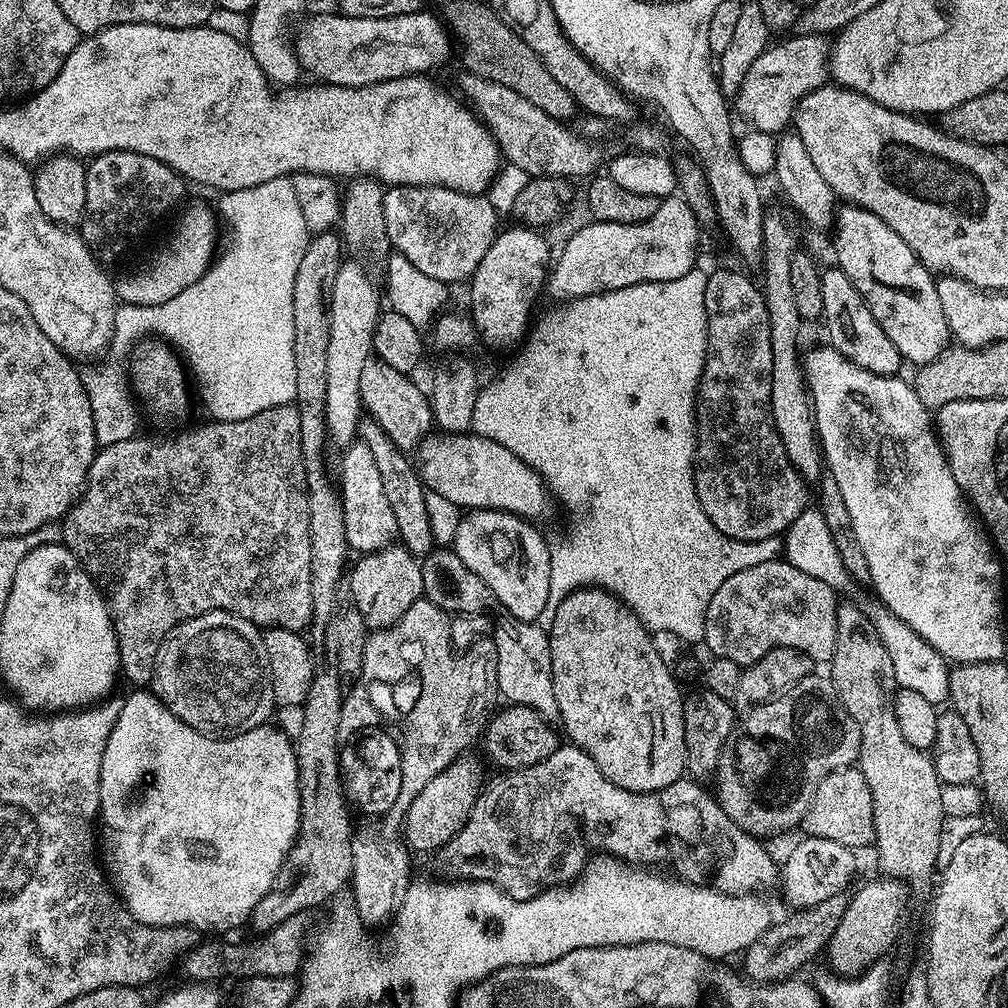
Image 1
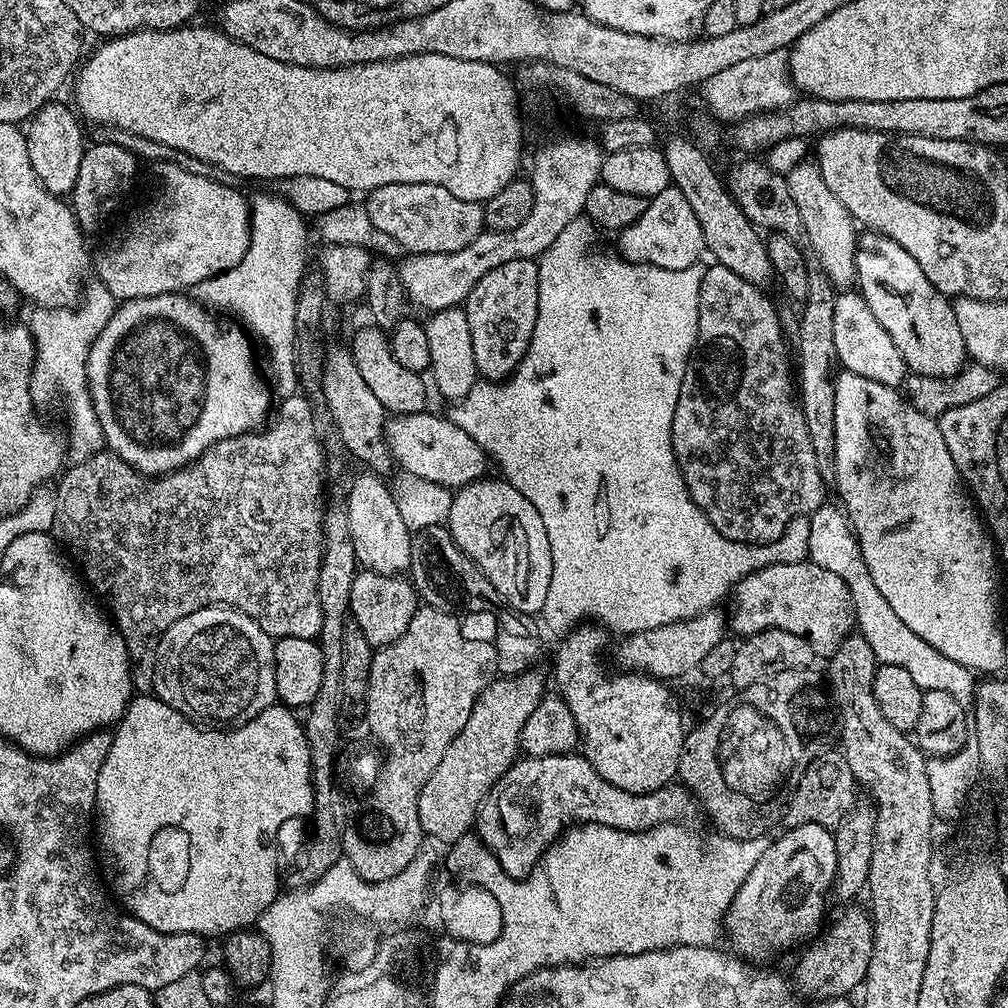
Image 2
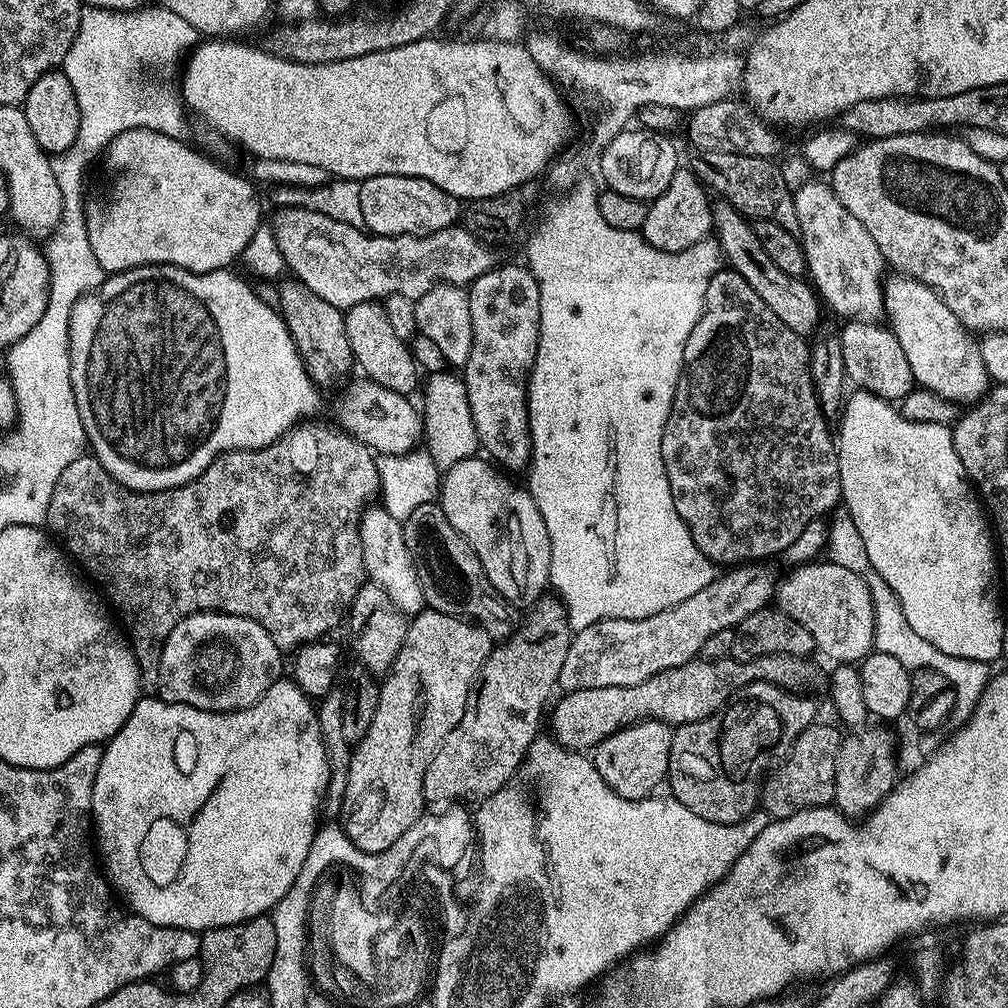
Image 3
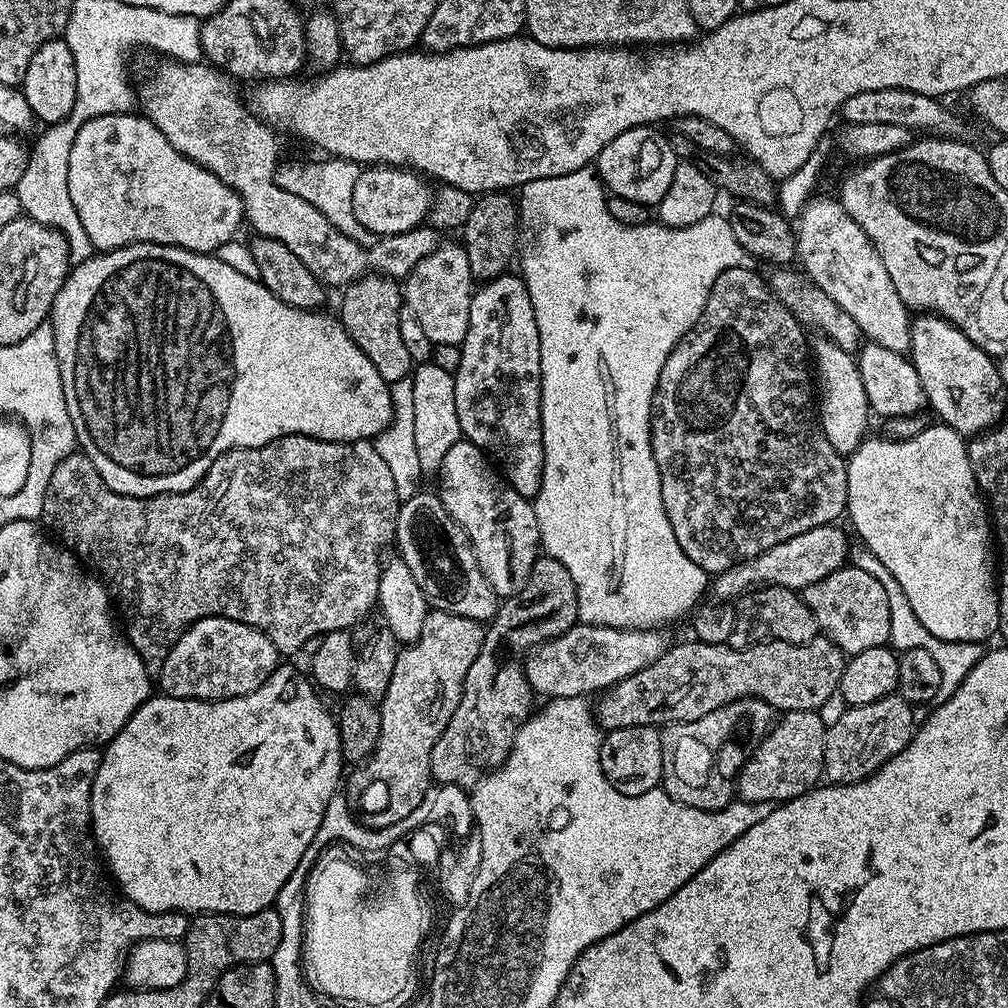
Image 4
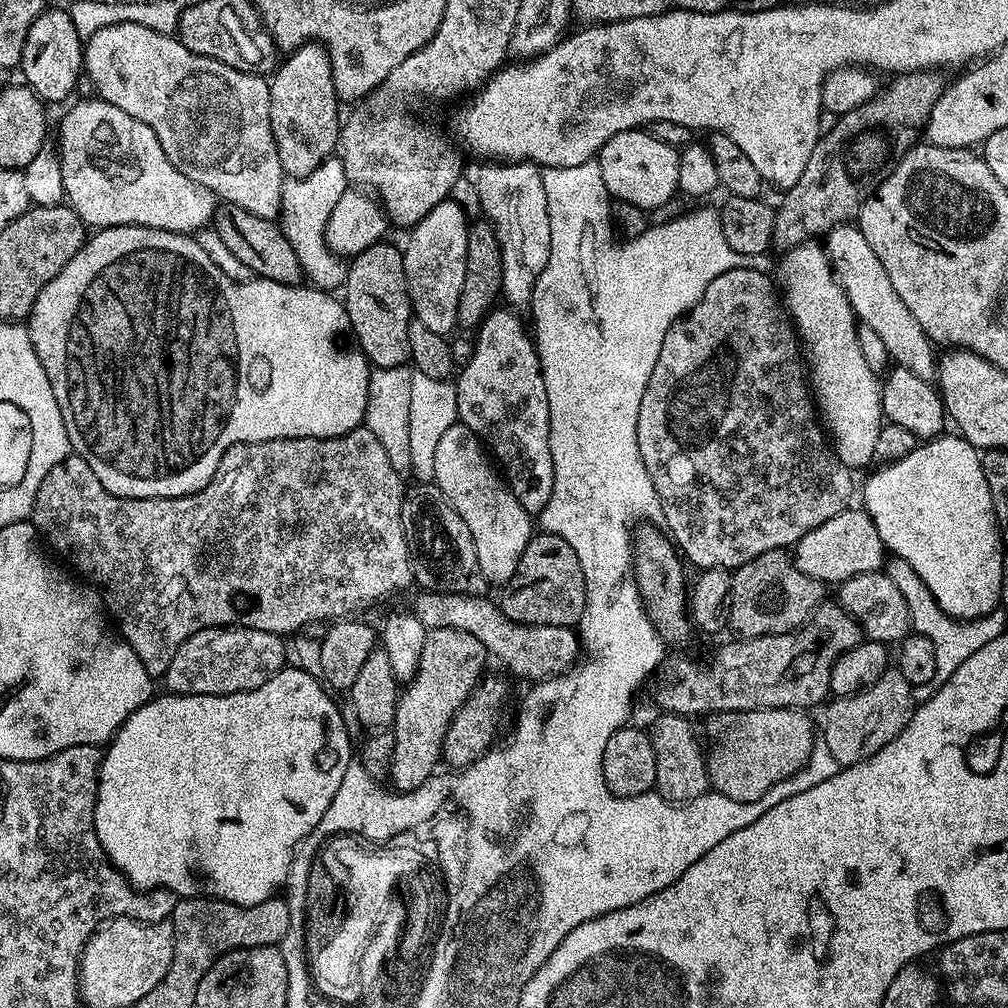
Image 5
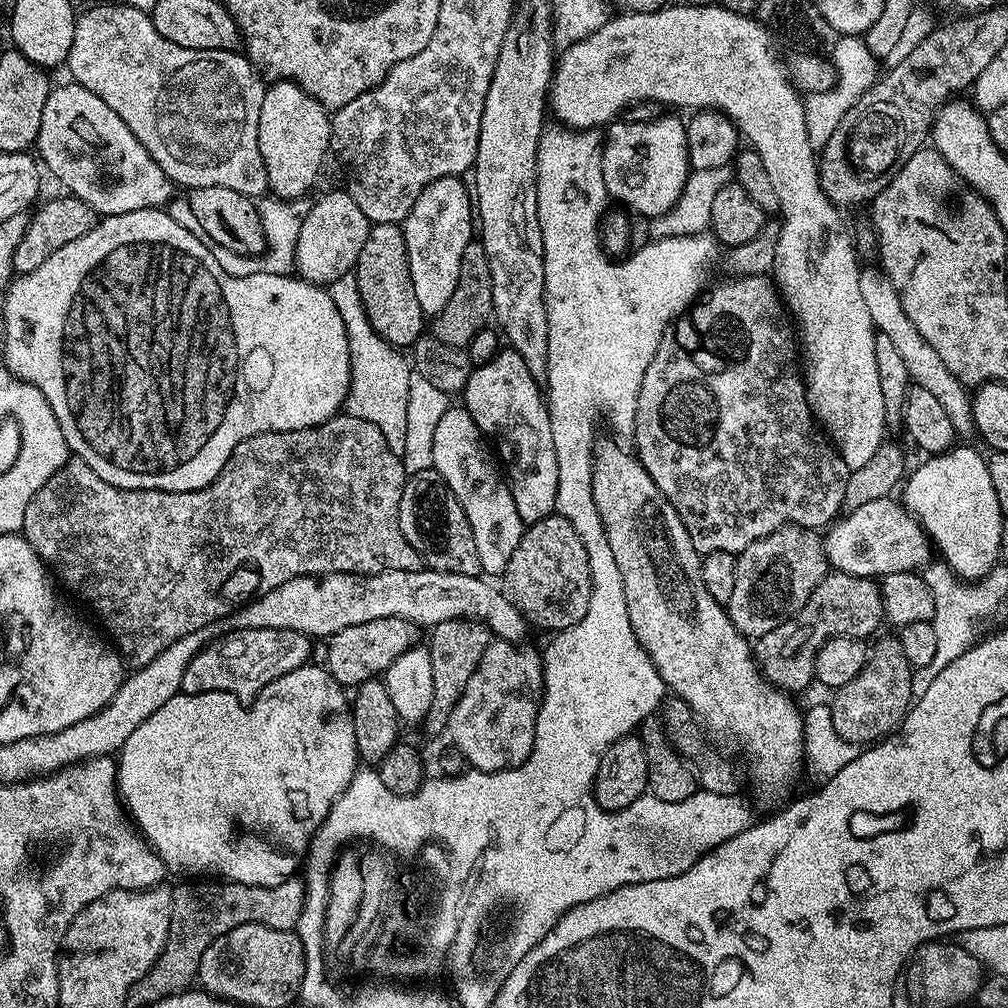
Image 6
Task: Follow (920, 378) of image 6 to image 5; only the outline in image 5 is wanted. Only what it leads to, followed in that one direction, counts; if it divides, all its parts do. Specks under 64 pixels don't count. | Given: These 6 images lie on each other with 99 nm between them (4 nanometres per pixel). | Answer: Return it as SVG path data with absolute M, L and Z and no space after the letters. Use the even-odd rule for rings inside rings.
M852 222L840 224L826 233L826 239L828 239L828 244L826 243L828 260L857 321L870 326L870 330L878 333L878 338L882 338L893 365L910 370L910 374L918 374L918 378L923 380L935 381L937 349L932 339L922 330L922 326L918 326L914 314L906 310L906 302L898 298L886 269L882 267L882 262L878 262L878 254L870 250L870 242L862 238L859 227Z

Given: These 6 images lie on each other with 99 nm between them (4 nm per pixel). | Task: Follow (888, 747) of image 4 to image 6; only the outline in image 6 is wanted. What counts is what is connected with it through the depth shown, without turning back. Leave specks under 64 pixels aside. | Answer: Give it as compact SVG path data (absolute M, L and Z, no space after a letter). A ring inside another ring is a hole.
M895 641L884 642L877 649L874 648L858 676L837 689L834 700L830 702L832 723L839 736L854 746L860 746L891 735L913 703L912 676L914 670Z

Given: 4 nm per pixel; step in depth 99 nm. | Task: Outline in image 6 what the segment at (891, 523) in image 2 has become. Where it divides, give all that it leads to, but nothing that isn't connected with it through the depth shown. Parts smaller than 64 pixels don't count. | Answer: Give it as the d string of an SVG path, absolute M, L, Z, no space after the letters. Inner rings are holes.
M932 454L927 457L925 464L911 469L910 475L903 481L903 507L920 523L929 541L934 545L939 559L947 564L961 580L975 582L981 580L986 573L997 567L1001 559L1000 545L1002 544L1002 510L998 500L988 500L988 492L940 492L940 455Z

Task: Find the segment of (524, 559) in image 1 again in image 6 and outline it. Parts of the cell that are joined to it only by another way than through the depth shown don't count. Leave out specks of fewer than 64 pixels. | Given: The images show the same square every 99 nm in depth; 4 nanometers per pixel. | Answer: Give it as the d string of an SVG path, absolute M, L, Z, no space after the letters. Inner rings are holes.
M449 406L446 414L442 414L438 427L434 429L432 467L438 474L442 474L446 486L450 486L454 498L458 498L466 514L466 522L470 522L470 530L474 530L474 547L478 549L481 573L488 578L500 578L503 577L514 550L518 550L518 542L522 542L526 525L522 522L522 518L518 518L518 509L514 506L514 494L508 489L507 479L502 475L501 469L500 472L496 469L496 464L492 461L492 456L484 443L486 443L484 433L478 430L474 418L470 418L464 407Z

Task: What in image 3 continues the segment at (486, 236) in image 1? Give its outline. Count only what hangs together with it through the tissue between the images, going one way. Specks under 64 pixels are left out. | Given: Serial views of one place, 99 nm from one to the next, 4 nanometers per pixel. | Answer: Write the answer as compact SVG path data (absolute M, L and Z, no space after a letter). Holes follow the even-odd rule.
M382 174L359 181L364 228L373 236L425 236L453 227L461 219L462 204L434 182L413 176Z

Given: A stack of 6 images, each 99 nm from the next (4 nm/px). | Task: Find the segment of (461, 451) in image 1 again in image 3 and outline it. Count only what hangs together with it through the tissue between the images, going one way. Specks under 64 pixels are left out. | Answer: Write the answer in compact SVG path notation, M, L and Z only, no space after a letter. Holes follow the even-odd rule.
M367 378L359 379L345 390L340 400L339 427L372 449L373 453L382 456L397 456L413 451L424 434L424 421L417 405L415 408L403 392L386 390Z

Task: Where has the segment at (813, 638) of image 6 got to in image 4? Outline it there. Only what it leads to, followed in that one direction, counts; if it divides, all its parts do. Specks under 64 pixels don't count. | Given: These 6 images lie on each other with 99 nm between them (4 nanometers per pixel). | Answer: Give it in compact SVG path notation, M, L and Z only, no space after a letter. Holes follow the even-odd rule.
M823 634L805 644L787 644L781 640L765 639L764 644L749 643L747 648L733 648L728 644L704 644L698 639L689 639L689 644L669 647L650 666L622 678L599 697L600 705L595 705L594 715L604 730L613 728L633 728L634 726L663 726L694 722L710 710L745 700L752 696L766 702L777 713L815 712L823 709L823 704L831 696L837 695L846 653Z

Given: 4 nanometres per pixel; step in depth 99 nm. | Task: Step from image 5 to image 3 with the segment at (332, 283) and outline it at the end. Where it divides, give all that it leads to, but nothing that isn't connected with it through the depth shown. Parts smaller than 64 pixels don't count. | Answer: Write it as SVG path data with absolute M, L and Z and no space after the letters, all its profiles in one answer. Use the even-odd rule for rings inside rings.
M255 159L252 164L250 172L248 171L249 177L259 185L263 186L268 182L274 182L306 187L286 189L280 196L279 203L281 205L313 208L315 212L326 214L338 222L346 222L355 228L364 228L362 198L357 181L332 178L328 171L322 169L322 166L307 165L306 162L286 162L285 159ZM326 182L329 184L325 184ZM318 186L321 188L316 188Z

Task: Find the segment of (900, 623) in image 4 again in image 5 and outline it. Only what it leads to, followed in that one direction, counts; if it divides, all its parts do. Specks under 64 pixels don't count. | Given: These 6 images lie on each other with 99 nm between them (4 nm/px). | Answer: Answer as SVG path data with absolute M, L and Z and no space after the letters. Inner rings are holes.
M889 559L886 564L886 571L889 578L894 582L894 586L898 586L898 590L902 590L902 598L906 598L911 627L919 635L930 638L930 642L934 642L934 654L936 655L935 683L937 685L945 684L954 674L954 670L958 670L958 666L962 666L962 662L966 662L966 658L970 658L970 654L982 650L982 646L986 646L986 642L994 642L994 638L998 638L1006 631L1003 611L1000 610L986 614L977 620L965 620L963 622L953 620L938 607L936 600L926 586L926 582L922 582L922 578L918 578L918 574L905 560Z

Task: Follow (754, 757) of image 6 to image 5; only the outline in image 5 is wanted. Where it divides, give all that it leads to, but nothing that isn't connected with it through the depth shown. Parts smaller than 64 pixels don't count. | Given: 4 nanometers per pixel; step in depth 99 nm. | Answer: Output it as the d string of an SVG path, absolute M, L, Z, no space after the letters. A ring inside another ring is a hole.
M644 528L634 536L634 571L636 585L640 591L640 598L644 602L644 609L648 611L657 632L664 637L669 645L680 644L688 636L690 629L690 592L684 588L685 561L675 543L663 531L656 528Z

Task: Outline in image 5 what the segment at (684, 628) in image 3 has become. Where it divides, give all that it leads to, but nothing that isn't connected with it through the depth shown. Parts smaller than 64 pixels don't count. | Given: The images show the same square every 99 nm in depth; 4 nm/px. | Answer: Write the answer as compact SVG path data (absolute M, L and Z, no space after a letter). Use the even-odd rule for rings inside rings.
M849 506L843 512L834 514L830 522L814 526L814 530L795 544L794 563L802 574L819 580L825 586L839 586L863 572L875 572L885 563L886 549L882 538L878 538L878 530L874 530L874 522L867 512L856 508ZM424 590L419 594L421 596L416 600L414 614L424 623L425 628L474 634L474 638L478 638L478 642L482 642L482 646L493 661L501 660L514 675L521 676L522 679L528 680L527 682L548 680L552 676L567 673L581 655L582 645L577 633L572 628L546 626L545 624L515 624L510 618L506 618L499 603L492 601L491 604L484 596L463 596L457 592L434 592L431 590Z

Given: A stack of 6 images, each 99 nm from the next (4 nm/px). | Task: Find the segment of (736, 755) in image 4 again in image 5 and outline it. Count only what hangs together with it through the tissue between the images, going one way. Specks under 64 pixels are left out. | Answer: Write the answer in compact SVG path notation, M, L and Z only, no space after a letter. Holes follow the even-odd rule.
M660 714L650 727L654 762L656 763L655 791L669 802L687 802L709 791L708 761L705 749L692 729L691 719L675 714Z

